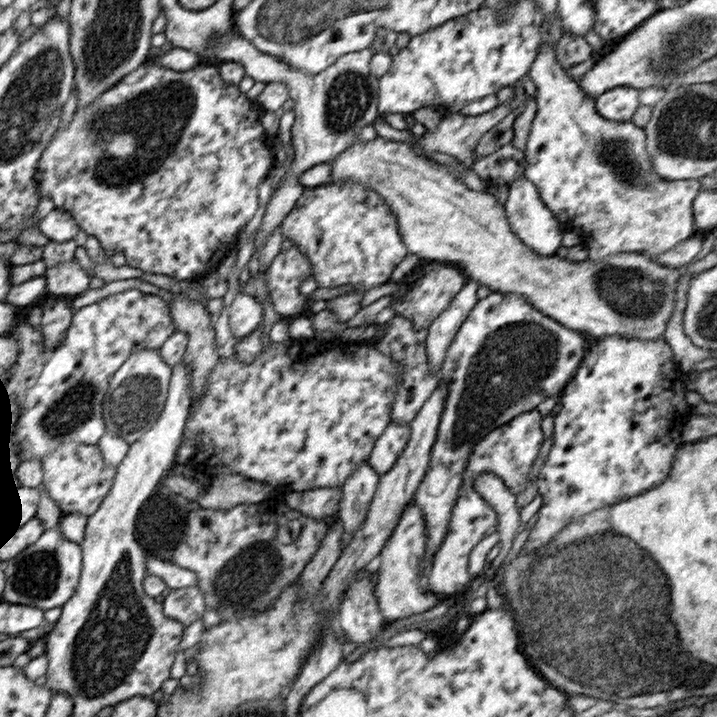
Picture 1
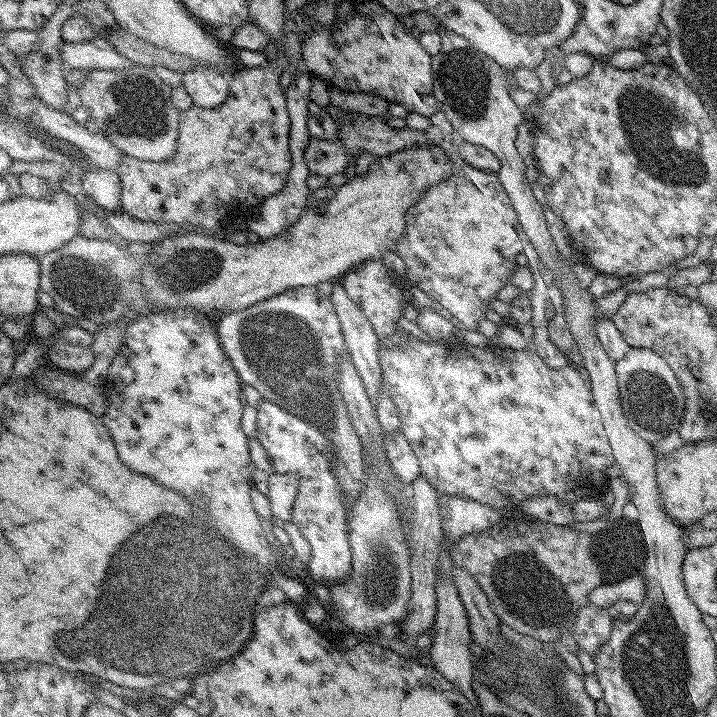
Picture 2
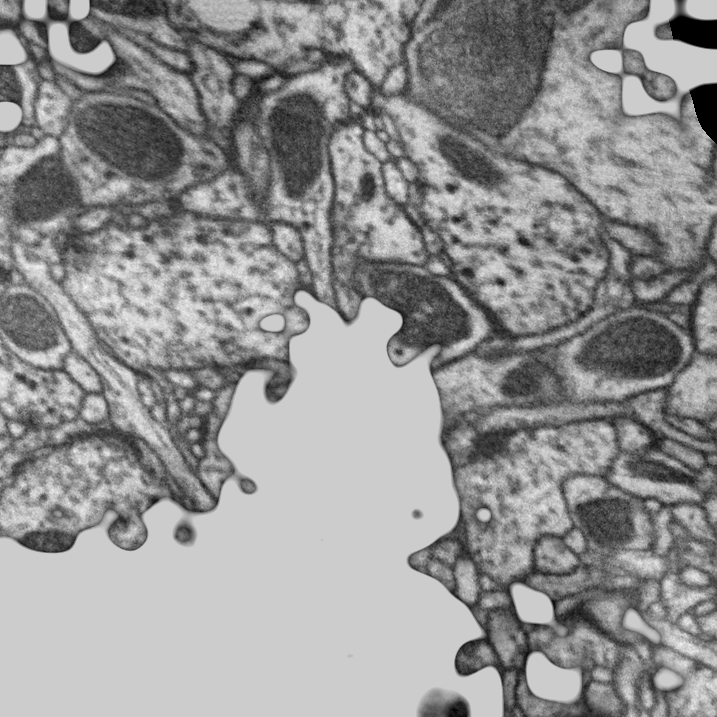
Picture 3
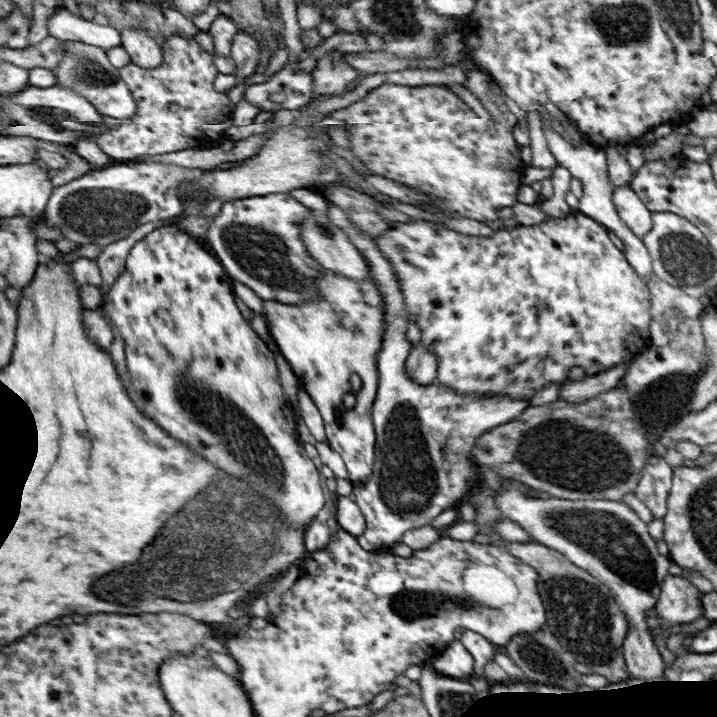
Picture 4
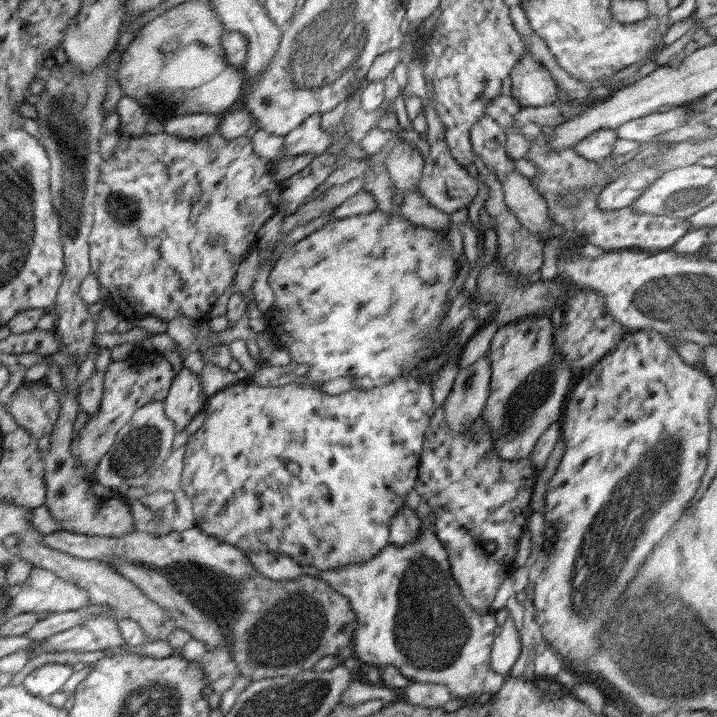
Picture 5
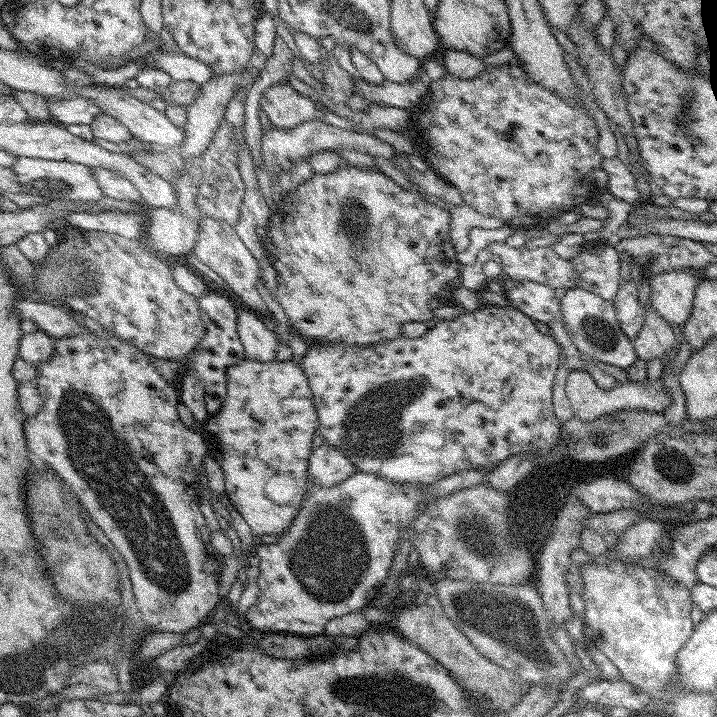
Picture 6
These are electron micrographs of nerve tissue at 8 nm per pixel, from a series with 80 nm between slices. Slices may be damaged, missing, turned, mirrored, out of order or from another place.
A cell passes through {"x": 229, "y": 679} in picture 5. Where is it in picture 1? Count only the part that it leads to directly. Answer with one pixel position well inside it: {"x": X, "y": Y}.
{"x": 188, "y": 605}

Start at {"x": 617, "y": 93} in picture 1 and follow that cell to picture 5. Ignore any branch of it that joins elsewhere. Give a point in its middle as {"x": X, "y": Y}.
{"x": 597, "y": 145}

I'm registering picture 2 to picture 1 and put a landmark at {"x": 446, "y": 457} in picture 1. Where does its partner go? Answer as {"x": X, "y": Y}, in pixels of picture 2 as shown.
{"x": 344, "y": 453}

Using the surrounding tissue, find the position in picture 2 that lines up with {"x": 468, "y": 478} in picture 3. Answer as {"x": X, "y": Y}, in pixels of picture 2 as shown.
{"x": 277, "y": 183}

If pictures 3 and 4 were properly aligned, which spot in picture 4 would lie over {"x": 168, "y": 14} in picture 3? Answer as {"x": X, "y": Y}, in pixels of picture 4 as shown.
{"x": 532, "y": 580}

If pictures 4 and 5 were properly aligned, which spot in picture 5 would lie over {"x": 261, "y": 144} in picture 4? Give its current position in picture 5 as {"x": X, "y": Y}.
{"x": 519, "y": 249}

